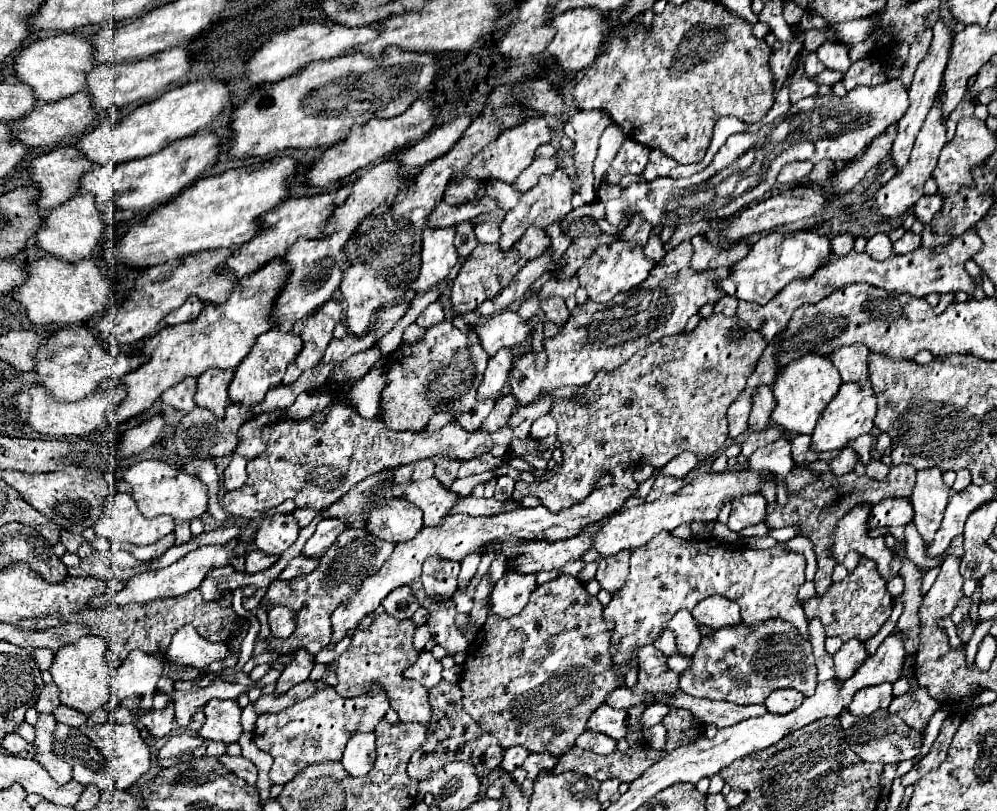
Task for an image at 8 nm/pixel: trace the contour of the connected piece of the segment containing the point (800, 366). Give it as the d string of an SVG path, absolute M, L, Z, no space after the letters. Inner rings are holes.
M803 356L799 362L791 362L785 370L781 370L781 374L777 374L777 380L773 384L773 396L777 400L777 406L771 414L771 420L789 434L813 434L821 412L825 410L827 402L833 400L839 386L839 372L827 356Z

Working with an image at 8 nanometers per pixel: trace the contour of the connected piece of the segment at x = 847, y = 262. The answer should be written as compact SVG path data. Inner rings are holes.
M967 230L965 234L953 238L953 242L949 242L943 248L935 248L935 250L917 248L915 252L909 252L903 256L893 254L883 262L873 260L867 254L855 252L855 250L851 250L847 256L831 254L829 262L825 262L825 266L821 270L817 270L817 274L813 274L813 278L791 282L785 290L781 290L781 294L777 294L777 298L773 298L773 302L767 302L765 306L753 306L753 302L739 302L737 318L747 322L753 330L757 330L763 338L767 338L771 342L775 338L775 334L781 332L783 326L789 322L795 308L799 308L803 304L815 304L821 298L825 298L829 292L855 284L855 282L873 284L887 292L893 292L893 290L907 292L915 298L925 298L927 294L933 294L933 292L959 292L959 290L973 294L975 282L969 278L969 274L965 270L965 262L971 260L971 254L977 250L981 250L981 238L977 236L975 230Z

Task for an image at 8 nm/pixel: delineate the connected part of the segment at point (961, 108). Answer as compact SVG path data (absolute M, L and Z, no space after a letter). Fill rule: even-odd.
M961 102L949 116L947 116L947 142L955 136L955 126L957 126L957 122L961 120L961 118L969 118L969 116L973 116L973 108L975 108L975 104L973 102Z

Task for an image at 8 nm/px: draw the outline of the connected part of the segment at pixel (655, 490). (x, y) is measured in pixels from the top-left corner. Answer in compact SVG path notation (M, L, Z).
M659 476L651 488L649 500L657 500L661 494L673 494L683 486L683 480L671 478L671 476Z

